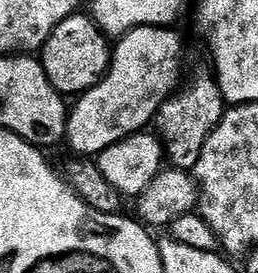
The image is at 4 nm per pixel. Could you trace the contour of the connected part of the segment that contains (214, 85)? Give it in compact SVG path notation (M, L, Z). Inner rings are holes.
M211 72L198 74L187 85L188 82L162 103L156 112L154 129L163 144L167 164L174 169L192 171L202 155L202 147L206 147L206 139L210 139L224 117L226 102L220 90L220 82Z

